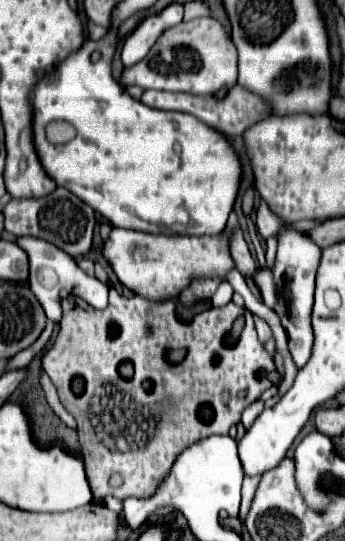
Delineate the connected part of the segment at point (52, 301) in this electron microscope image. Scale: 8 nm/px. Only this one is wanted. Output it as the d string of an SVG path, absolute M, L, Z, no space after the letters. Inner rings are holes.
M19 237L17 239L17 245L21 245L21 249L25 249L27 255L29 255L29 263L31 263L29 287L33 289L35 297L39 299L39 303L43 305L47 317L53 323L59 323L61 321L61 295L59 295L61 289L71 289L73 295L85 299L95 309L105 309L107 307L109 285L103 285L95 277L89 277L87 273L83 273L77 267L77 263L73 261L73 257L69 257L65 251L61 251L53 243L49 243L45 239L37 239L37 237ZM39 275L41 275L41 281L39 281Z

